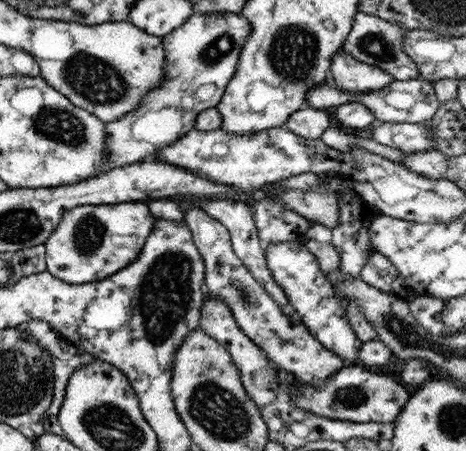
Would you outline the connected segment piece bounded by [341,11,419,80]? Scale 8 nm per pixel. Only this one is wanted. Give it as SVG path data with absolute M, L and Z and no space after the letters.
M356 11L354 22L346 39L342 42L341 49L355 57L358 61L384 70L394 80L419 78L415 63L404 53L404 48L402 47L406 31L399 25L391 24L382 18L361 14L359 11Z

